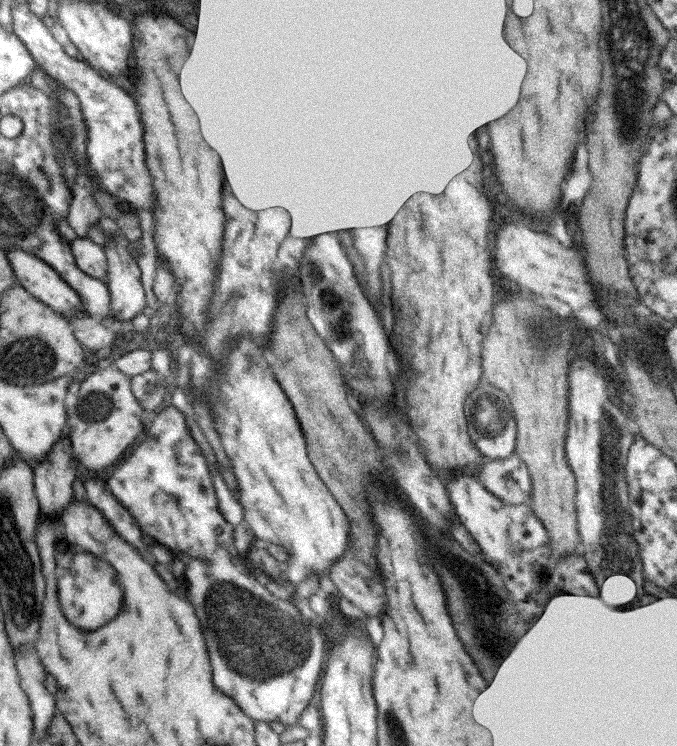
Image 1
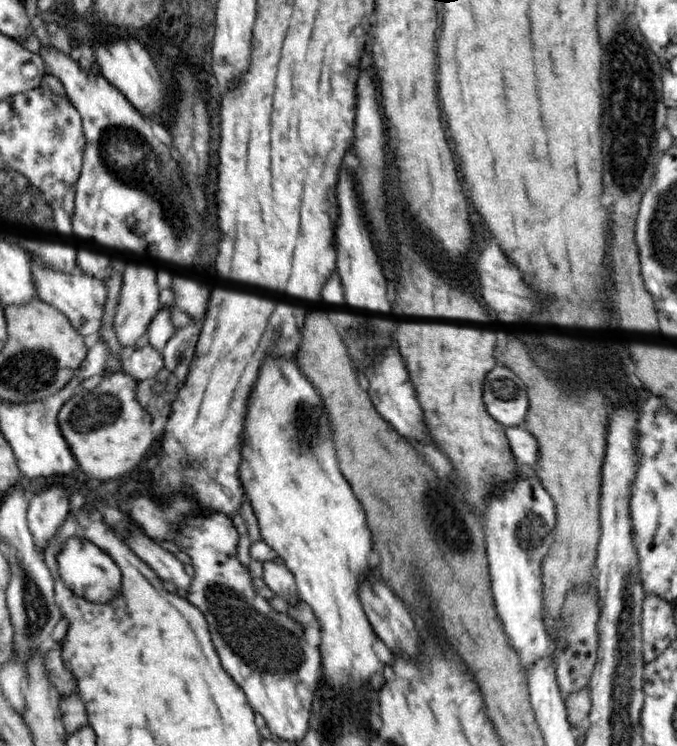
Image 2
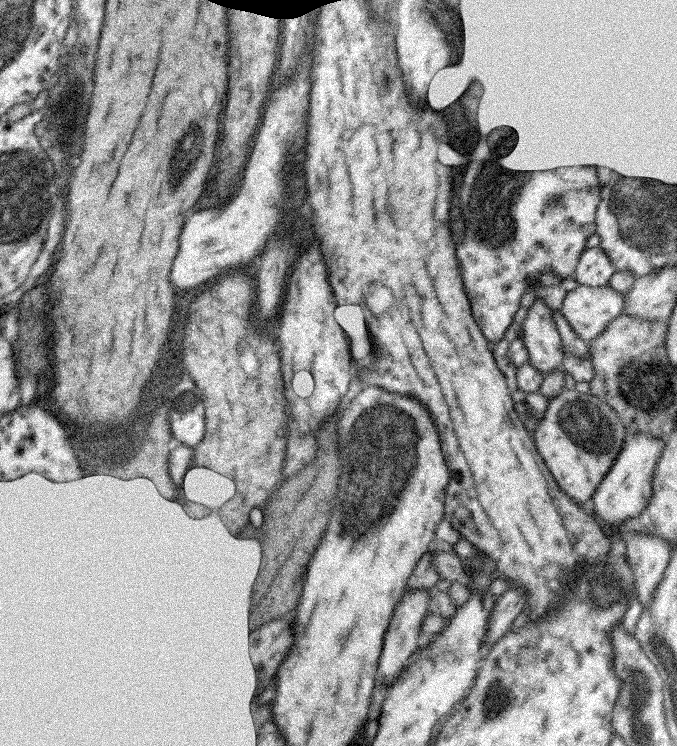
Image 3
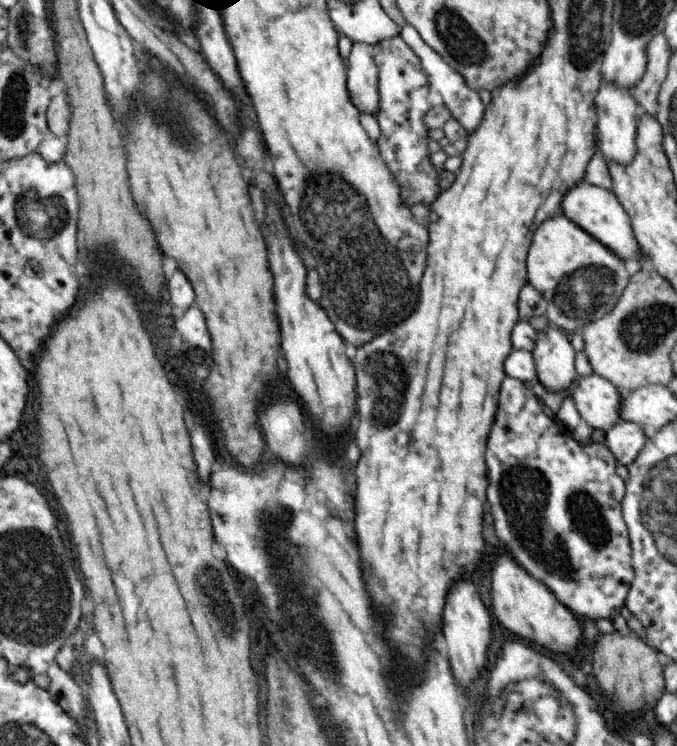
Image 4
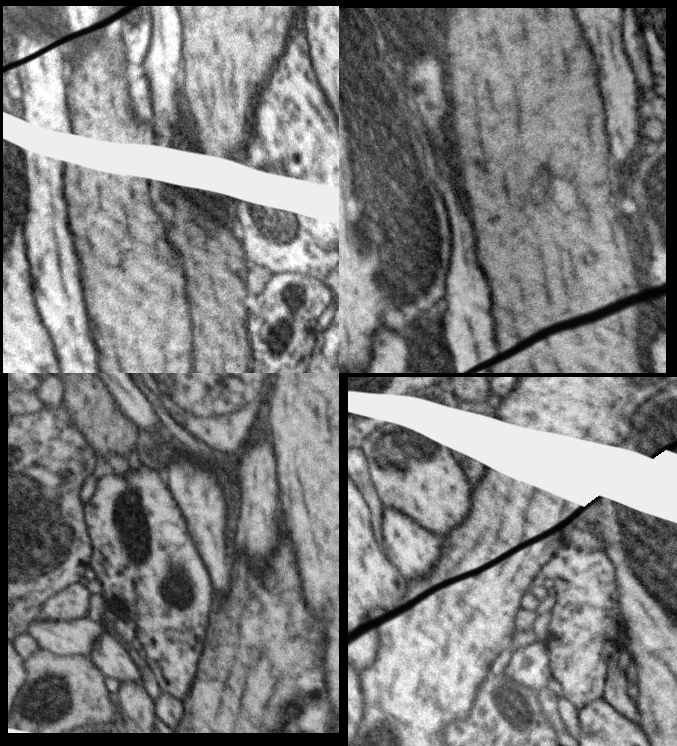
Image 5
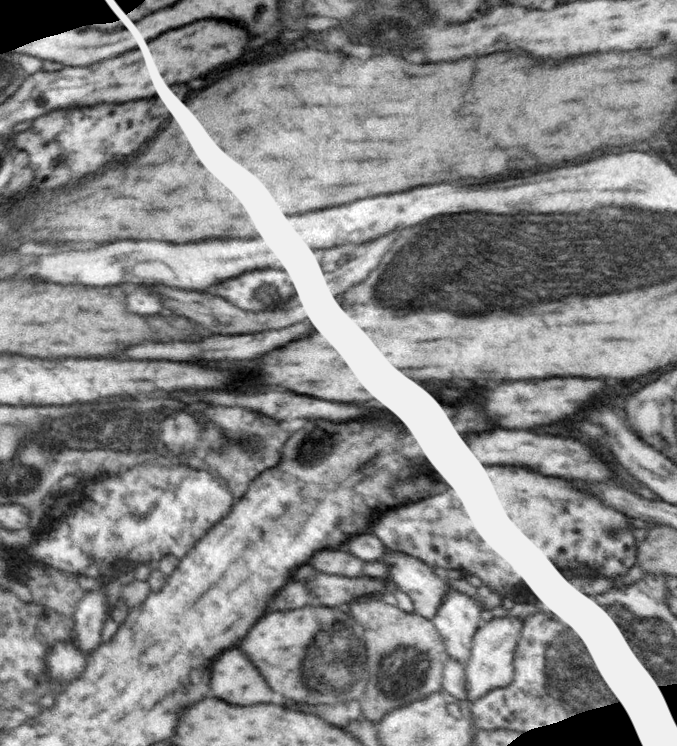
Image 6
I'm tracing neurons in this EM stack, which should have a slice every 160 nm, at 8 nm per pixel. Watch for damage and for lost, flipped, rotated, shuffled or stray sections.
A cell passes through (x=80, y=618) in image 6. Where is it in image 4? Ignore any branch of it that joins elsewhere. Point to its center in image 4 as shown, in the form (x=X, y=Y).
(x=463, y=106)

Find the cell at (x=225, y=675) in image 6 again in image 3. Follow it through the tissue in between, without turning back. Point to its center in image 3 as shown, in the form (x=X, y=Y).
(x=625, y=489)

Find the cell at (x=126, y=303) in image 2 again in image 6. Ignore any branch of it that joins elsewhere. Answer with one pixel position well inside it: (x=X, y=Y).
(x=329, y=589)

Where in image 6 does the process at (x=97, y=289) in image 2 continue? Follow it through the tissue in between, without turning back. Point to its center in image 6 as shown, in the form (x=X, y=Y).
(x=414, y=577)

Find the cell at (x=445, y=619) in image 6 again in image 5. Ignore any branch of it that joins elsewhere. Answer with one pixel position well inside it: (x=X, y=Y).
(x=64, y=637)

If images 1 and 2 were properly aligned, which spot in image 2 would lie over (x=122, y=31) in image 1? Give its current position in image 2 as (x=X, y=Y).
(x=129, y=37)

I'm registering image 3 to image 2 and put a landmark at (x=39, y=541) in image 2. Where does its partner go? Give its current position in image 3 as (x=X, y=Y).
(x=645, y=560)

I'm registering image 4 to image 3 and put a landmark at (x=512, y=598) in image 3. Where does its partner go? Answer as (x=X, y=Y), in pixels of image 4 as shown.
(x=477, y=138)

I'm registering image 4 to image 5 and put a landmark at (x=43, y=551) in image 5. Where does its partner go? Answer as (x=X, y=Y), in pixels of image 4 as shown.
(x=672, y=489)

